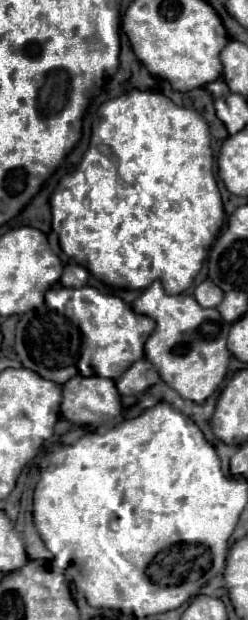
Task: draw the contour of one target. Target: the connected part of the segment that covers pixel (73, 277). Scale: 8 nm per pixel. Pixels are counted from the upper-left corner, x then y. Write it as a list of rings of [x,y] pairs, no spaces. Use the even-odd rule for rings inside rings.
[[[69,262],[63,268],[61,284],[63,286],[71,286],[71,288],[79,288],[79,286],[85,286],[87,284],[87,278],[89,278],[89,272],[83,266],[79,266],[75,262]]]

